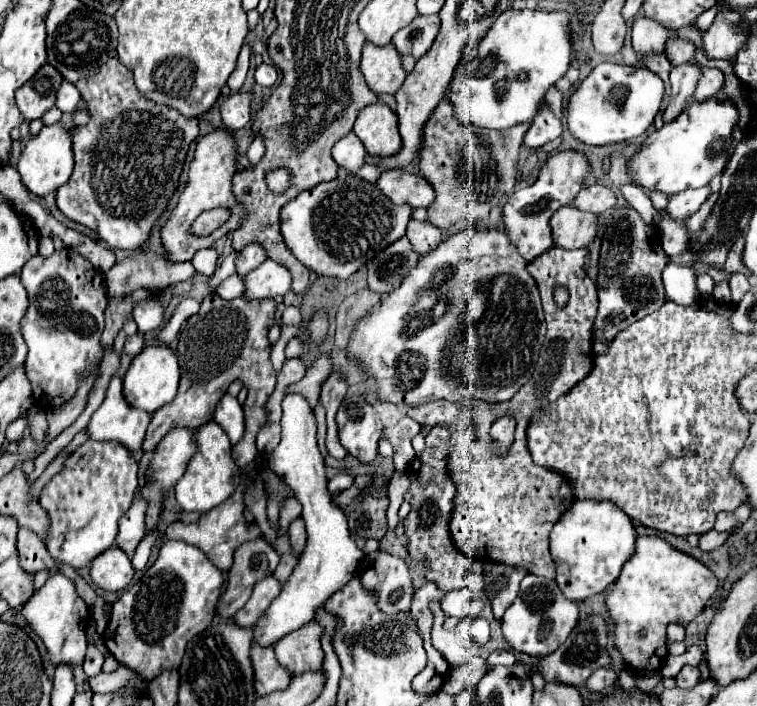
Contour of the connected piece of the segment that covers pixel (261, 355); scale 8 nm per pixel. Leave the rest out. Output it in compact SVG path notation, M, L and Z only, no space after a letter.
M216 293L204 297L202 307L196 315L186 321L184 331L178 335L178 361L180 361L180 389L172 403L160 407L148 425L142 449L152 451L160 443L160 439L174 427L198 429L206 421L212 419L214 407L220 397L226 393L228 385L236 379L244 383L248 389L248 399L244 405L246 433L238 445L232 447L232 459L238 467L250 465L256 455L256 435L260 427L266 423L266 401L276 385L276 371L270 363L270 341L268 329L274 325L276 303L272 299L262 301L246 301L238 297L234 301L224 301Z

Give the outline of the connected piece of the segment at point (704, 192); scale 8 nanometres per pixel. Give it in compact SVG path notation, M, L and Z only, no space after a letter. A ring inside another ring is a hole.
M702 187L702 189L688 189L688 191L682 191L674 197L670 197L668 205L666 205L666 213L670 219L682 223L686 217L690 217L692 213L696 213L700 209L700 205L708 199L710 195L710 189L708 187Z

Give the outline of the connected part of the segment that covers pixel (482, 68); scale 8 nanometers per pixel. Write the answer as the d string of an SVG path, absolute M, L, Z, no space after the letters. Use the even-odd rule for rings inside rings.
M506 9L506 13L502 13L494 25L486 31L486 35L480 39L478 47L476 47L476 55L470 59L470 53L464 51L464 57L458 65L458 69L454 71L454 77L450 81L450 101L456 109L456 115L458 115L458 121L462 121L464 125L478 125L478 127L484 127L484 129L508 129L508 127L514 127L514 125L520 125L520 123L530 123L534 119L534 115L538 113L538 107L542 105L544 101L544 93L548 91L548 87L552 87L570 67L570 55L572 55L572 41L568 39L566 35L566 27L568 27L568 13L546 13L546 11L538 11L538 9Z

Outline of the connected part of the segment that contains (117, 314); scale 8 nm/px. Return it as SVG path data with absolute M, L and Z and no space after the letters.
M136 289L134 293L128 293L126 297L110 297L110 303L106 307L106 329L102 333L102 345L108 347L116 333L122 329L124 321L126 321L126 315L132 313L132 305L138 301L138 299L148 299L148 291L144 289Z

